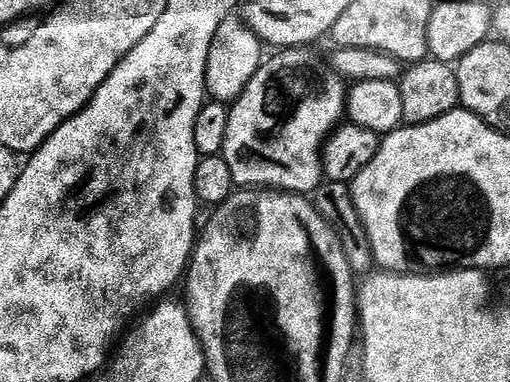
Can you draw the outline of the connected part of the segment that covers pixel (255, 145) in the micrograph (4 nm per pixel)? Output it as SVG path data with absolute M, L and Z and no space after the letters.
M306 48L282 50L271 62L263 63L249 80L244 93L229 109L229 131L225 131L222 158L236 186L247 191L314 194L324 184L323 146L344 120L348 86L326 68L318 69Z

